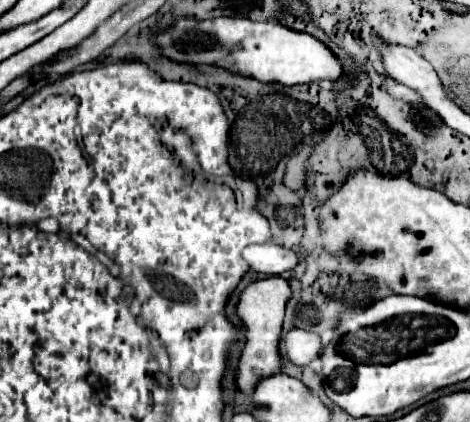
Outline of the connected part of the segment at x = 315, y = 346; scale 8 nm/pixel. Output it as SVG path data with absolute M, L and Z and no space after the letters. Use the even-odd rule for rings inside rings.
M292 329L284 337L284 345L286 345L286 357L294 365L316 365L316 363L320 363L322 341L318 335L302 331L302 329Z

